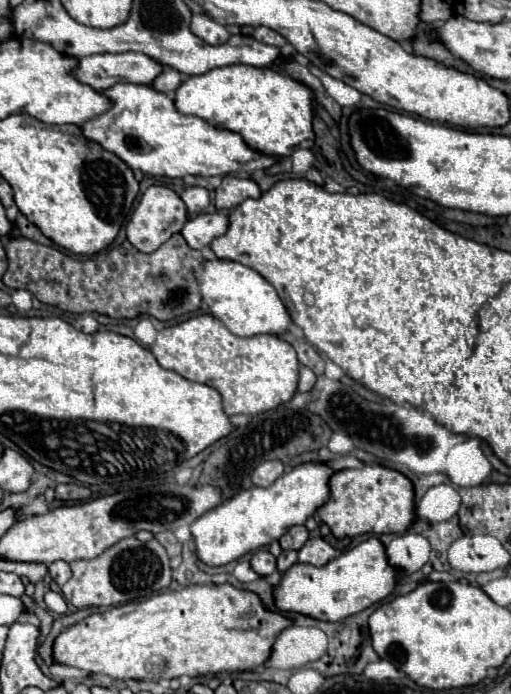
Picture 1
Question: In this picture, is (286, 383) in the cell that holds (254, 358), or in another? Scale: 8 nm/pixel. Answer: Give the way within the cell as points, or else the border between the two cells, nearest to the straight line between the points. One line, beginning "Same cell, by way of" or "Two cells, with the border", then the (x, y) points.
Same cell, by way of (274, 380), (286, 384)

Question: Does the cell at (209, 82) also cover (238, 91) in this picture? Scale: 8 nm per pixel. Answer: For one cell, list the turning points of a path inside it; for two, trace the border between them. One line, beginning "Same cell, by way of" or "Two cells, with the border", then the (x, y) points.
Same cell, by way of (224, 88)

